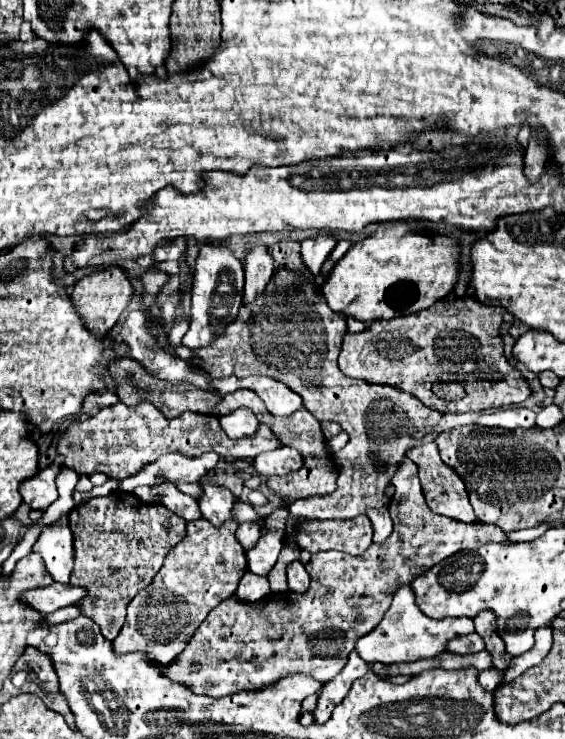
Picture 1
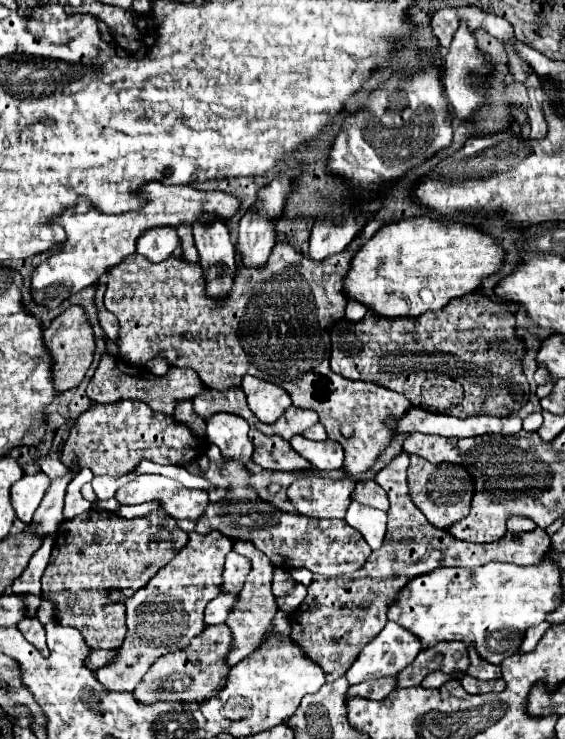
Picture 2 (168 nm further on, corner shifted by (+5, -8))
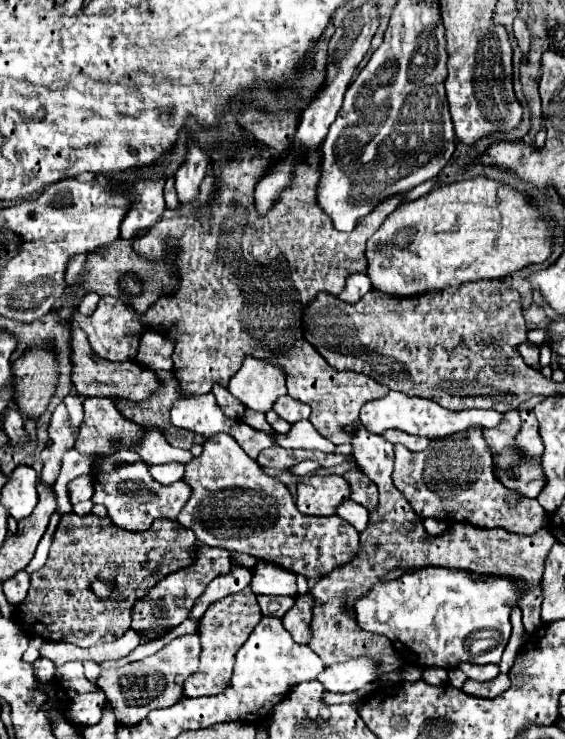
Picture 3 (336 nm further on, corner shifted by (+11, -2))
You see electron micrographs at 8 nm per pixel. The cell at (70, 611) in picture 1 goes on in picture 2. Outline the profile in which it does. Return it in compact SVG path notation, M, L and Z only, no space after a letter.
M26 617L18 623L18 629L22 631L22 635L42 653L42 655L48 655L48 647L46 647L46 631L44 631L44 625L36 619L36 617Z

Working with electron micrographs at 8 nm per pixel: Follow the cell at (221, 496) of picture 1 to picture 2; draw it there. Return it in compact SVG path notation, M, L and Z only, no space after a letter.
M140 475L116 491L122 505L138 505L150 499L160 499L164 513L174 519L198 521L210 505L208 491L176 487L176 481L162 475Z

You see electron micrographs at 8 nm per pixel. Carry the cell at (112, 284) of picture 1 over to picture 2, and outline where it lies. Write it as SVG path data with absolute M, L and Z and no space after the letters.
M72 305L68 307L62 315L58 315L44 331L44 341L54 357L54 381L58 391L66 391L76 387L84 373L88 371L88 367L94 361L94 351L96 351L96 343L94 343L94 331L92 325L88 321L86 311L80 305Z

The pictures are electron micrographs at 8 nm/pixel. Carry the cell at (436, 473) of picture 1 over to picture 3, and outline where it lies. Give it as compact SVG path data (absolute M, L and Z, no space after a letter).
M472 427L468 433L432 439L430 445L414 453L404 445L394 445L394 487L406 497L414 513L422 519L436 517L440 521L466 521L480 529L508 529L518 535L532 535L548 527L548 513L536 499L512 501L510 491L494 475L492 451L484 441L482 427Z

